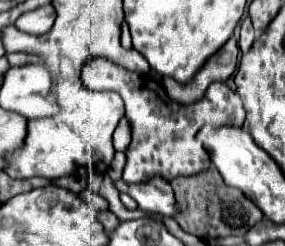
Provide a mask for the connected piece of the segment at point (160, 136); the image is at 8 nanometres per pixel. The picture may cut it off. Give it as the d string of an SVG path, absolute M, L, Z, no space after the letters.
M90 57L82 65L82 83L98 91L98 87L106 87L110 91L120 93L126 103L126 117L132 125L132 143L126 151L126 167L122 179L126 183L146 183L152 177L162 177L164 181L172 181L174 177L192 177L212 167L208 151L196 141L196 135L202 127L218 129L222 125L244 127L246 111L236 91L232 91L226 83L214 83L206 89L204 97L196 103L182 105L172 101L162 85L154 81L150 75L142 75L130 69L122 69L118 63L106 57Z

